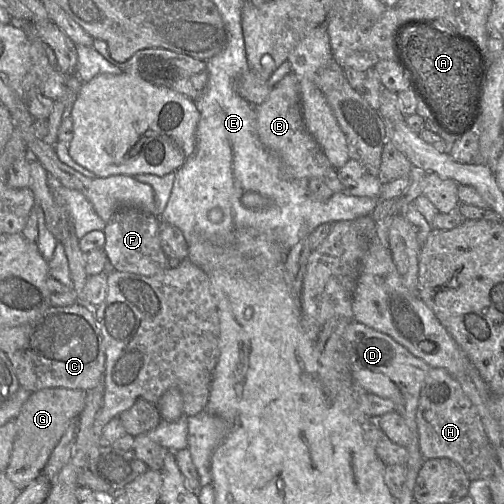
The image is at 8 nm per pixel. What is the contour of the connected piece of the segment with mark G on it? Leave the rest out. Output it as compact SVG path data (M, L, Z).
M46 388L31 393L15 418L17 427L6 476L24 490L43 471L71 421L78 418L85 406L86 392L70 388Z

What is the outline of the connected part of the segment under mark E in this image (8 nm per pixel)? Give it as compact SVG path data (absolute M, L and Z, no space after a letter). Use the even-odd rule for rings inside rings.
M230 10L218 12L229 31L229 41L221 53L206 61L208 81L194 100L199 111L195 147L175 172L161 220L179 228L187 244L190 236L200 236L215 243L228 239L239 230L248 229L276 246L283 254L285 264L285 255L290 248L317 226L370 215L381 198L357 197L343 192L333 194L327 201L318 201L309 195L307 181L283 176L278 159L270 166L266 159L267 152L257 135L257 105L238 95L234 86L235 79L242 72L249 71L241 22L236 22L233 34L233 13ZM245 191L256 191L271 199L273 205L261 210L248 209L241 202ZM214 207L223 211L222 219L215 222L208 218L209 211Z

